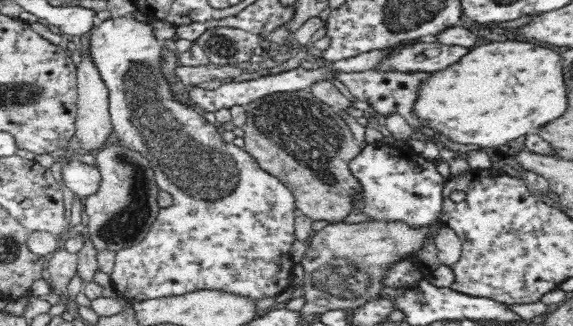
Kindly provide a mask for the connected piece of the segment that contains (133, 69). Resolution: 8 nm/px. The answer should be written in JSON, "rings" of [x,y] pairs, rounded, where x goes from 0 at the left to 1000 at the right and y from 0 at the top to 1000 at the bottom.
{"rings":[[[222,49],[209,55],[192,55],[176,71],[171,86],[161,89],[161,153],[164,190],[178,227],[178,245],[192,273],[192,359],[202,420],[213,451],[222,451],[227,463],[248,475],[258,494],[262,521],[269,528],[267,552],[274,577],[297,592],[302,601],[302,626],[295,638],[283,638],[276,650],[274,669],[269,675],[255,727],[243,745],[225,761],[208,764],[202,776],[201,810],[197,828],[190,837],[194,874],[202,887],[213,917],[227,933],[248,923],[260,923],[277,914],[297,914],[316,908],[319,899],[335,899],[335,893],[398,893],[405,905],[436,917],[440,926],[454,923],[455,917],[482,914],[496,887],[508,880],[511,856],[513,801],[510,801],[510,752],[517,730],[513,727],[513,684],[517,684],[517,660],[522,653],[517,629],[517,607],[506,577],[492,561],[492,552],[478,534],[466,531],[450,503],[450,494],[442,485],[436,469],[431,469],[426,454],[408,445],[407,436],[391,433],[389,408],[380,402],[377,383],[370,383],[366,371],[353,350],[354,340],[346,340],[337,316],[318,316],[314,304],[307,304],[304,267],[293,248],[286,206],[283,206],[283,163],[286,163],[286,132],[272,120],[269,83],[264,64],[237,64]]]}

